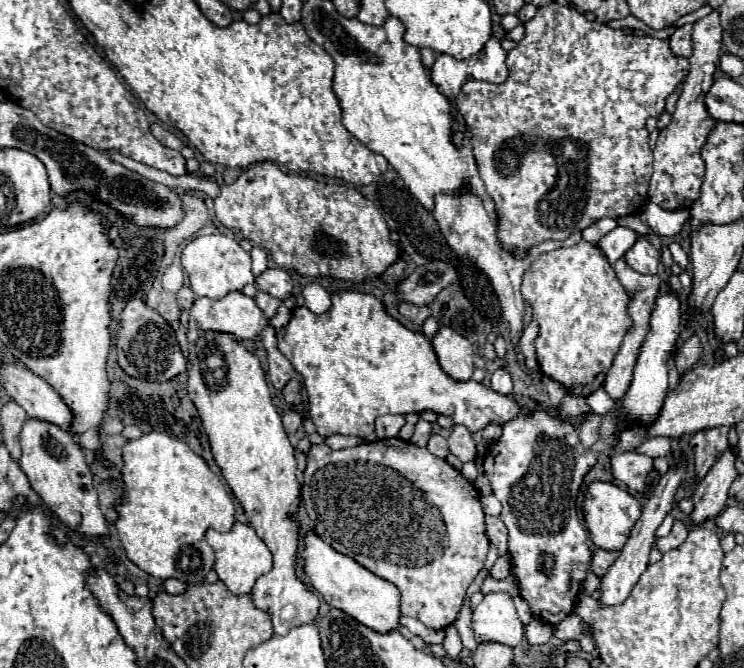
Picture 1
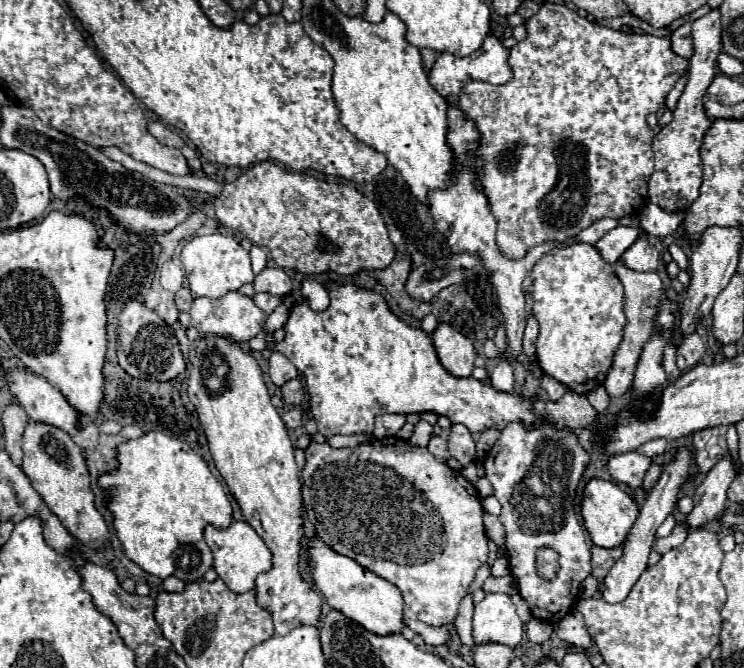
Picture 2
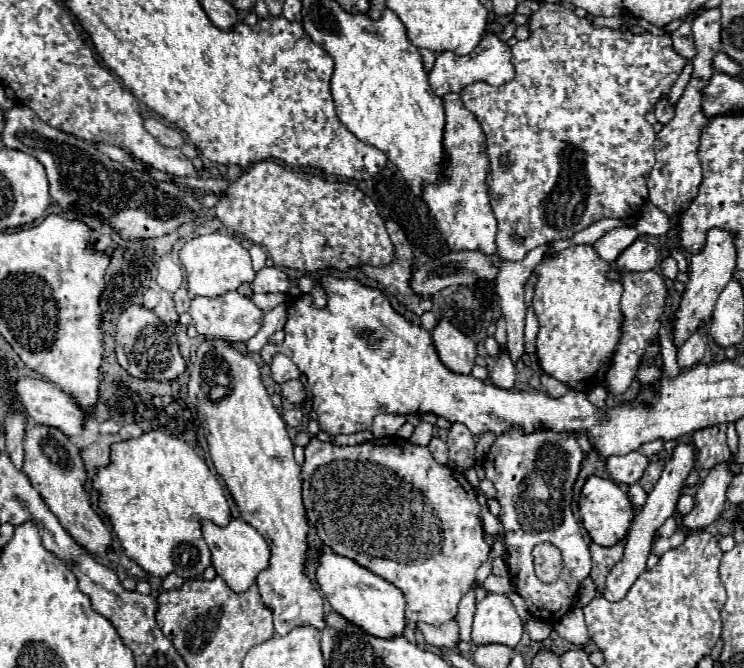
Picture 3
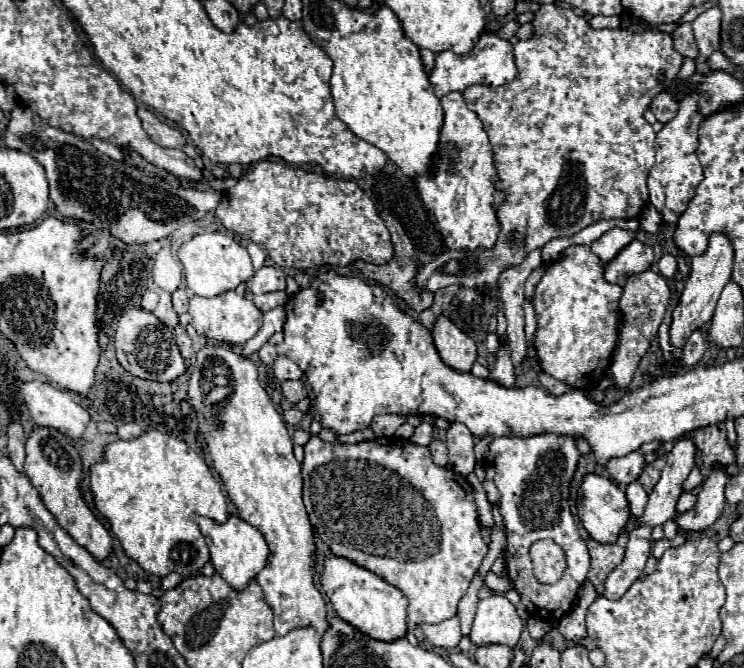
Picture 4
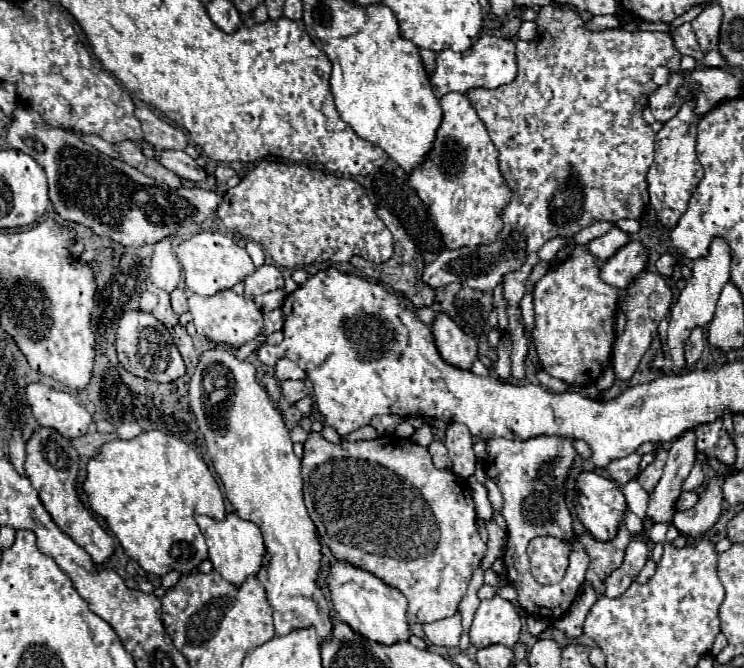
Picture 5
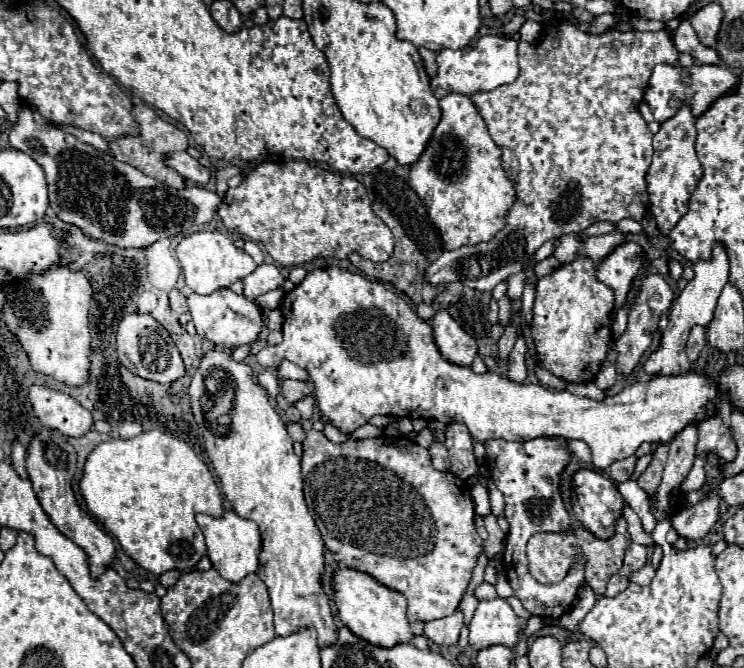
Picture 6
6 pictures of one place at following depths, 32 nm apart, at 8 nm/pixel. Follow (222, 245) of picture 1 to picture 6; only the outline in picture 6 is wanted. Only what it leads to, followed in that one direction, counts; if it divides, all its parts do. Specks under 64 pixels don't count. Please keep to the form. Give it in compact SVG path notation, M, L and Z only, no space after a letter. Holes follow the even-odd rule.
M210 230L194 232L188 234L184 240L180 240L176 246L176 256L180 260L186 286L198 294L212 294L220 288L228 288L230 284L242 280L256 268L256 262L244 250L236 248L226 234Z

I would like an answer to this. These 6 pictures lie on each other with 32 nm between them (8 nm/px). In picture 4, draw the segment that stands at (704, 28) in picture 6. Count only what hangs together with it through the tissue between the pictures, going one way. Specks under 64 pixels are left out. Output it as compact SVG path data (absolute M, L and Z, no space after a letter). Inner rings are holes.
M712 6L692 22L696 44L700 48L700 58L696 58L696 72L702 74L710 72L706 58L720 48L720 18L722 18L720 8Z

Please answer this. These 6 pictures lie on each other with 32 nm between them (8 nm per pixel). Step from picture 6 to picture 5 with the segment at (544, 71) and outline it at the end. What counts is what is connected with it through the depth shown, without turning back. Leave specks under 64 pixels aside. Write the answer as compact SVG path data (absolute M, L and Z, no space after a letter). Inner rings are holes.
M558 6L540 8L536 24L538 24L538 34L542 34L538 40L532 40L532 42L518 40L516 42L516 56L518 56L518 76L516 76L516 80L510 82L510 84L504 84L500 88L494 88L494 90L476 88L476 90L470 90L466 94L468 100L472 102L472 106L476 108L478 116L482 118L494 146L500 152L500 156L498 156L500 170L502 170L508 186L512 188L512 200L504 208L504 214L502 214L504 216L504 228L500 230L500 234L496 236L496 240L492 244L486 244L486 246L480 244L480 246L476 246L476 250L474 248L458 248L458 250L442 252L432 264L428 264L424 268L424 274L422 274L424 284L428 284L430 288L440 288L440 286L446 286L446 284L452 284L452 282L460 282L462 286L468 286L468 288L474 288L474 290L492 292L508 272L520 270L524 260L532 252L536 252L544 242L548 242L550 238L554 238L554 236L562 236L562 238L574 236L582 228L586 228L586 226L590 226L598 220L608 220L608 222L618 222L622 218L640 220L646 212L646 206L648 206L646 174L648 174L648 168L654 162L654 132L652 132L650 124L646 124L646 120L642 118L642 108L648 104L648 94L656 88L654 82L652 82L654 68L666 66L672 72L678 72L678 68L680 68L680 52L674 48L672 36L668 32L640 32L640 30L638 32L626 32L626 30L618 30L618 28L616 30L604 30L604 32L590 32L590 30L584 28L584 22L580 20L580 16L574 10L564 10L564 8L558 8Z

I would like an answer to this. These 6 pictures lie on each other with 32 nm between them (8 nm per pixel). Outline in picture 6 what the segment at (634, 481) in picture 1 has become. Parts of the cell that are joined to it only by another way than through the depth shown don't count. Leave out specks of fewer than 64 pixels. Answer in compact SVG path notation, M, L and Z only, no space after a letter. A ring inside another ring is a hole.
M630 456L630 458L624 458L624 460L618 460L610 466L610 478L614 482L626 482L630 478L630 474L634 472L634 466L636 466L636 456Z

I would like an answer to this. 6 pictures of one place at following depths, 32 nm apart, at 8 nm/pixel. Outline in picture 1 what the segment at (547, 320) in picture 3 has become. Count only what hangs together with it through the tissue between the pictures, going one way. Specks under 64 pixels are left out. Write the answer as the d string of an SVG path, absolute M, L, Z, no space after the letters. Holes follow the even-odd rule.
M582 240L570 248L558 248L542 254L524 274L522 296L532 304L532 318L540 324L540 334L536 338L536 358L540 370L576 396L588 396L600 388L632 320L626 314L628 294L598 246Z

